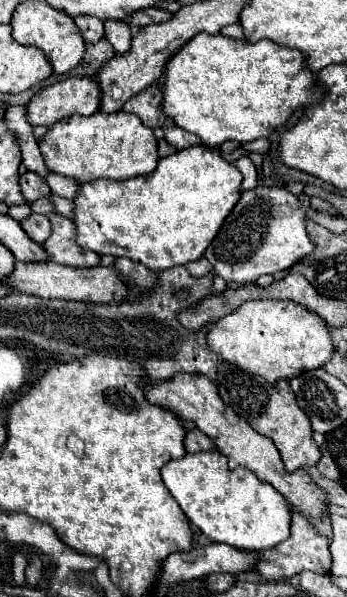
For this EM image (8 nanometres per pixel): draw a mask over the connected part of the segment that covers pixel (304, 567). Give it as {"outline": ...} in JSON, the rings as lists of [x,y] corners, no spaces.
{"outline":[[[293,513],[291,521],[291,537],[277,547],[271,547],[263,553],[259,553],[261,559],[255,567],[257,573],[263,575],[265,581],[279,581],[283,577],[293,577],[301,571],[313,571],[313,573],[329,573],[331,571],[331,553],[329,553],[329,541],[315,531],[315,527],[309,523],[307,517],[301,513]]]}

